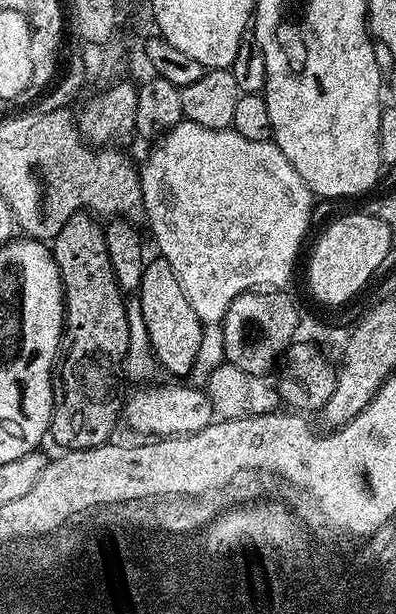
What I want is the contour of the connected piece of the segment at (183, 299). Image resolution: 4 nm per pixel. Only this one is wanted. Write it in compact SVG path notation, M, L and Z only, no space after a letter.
M151 259L144 270L144 278L140 278L136 298L140 302L140 314L144 314L144 330L148 330L150 351L154 354L157 367L171 372L174 378L184 378L180 376L193 373L198 362L204 325L188 303L188 297L176 278L176 270L172 270L166 260Z

